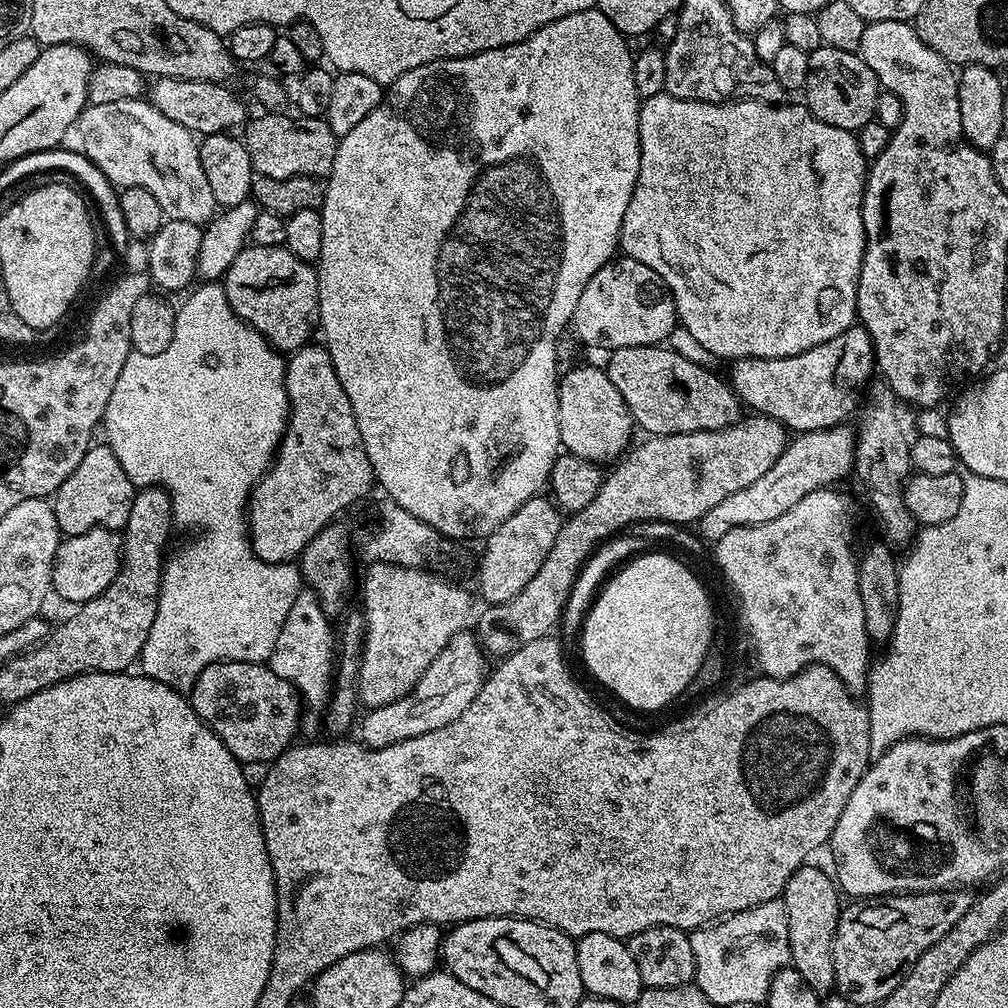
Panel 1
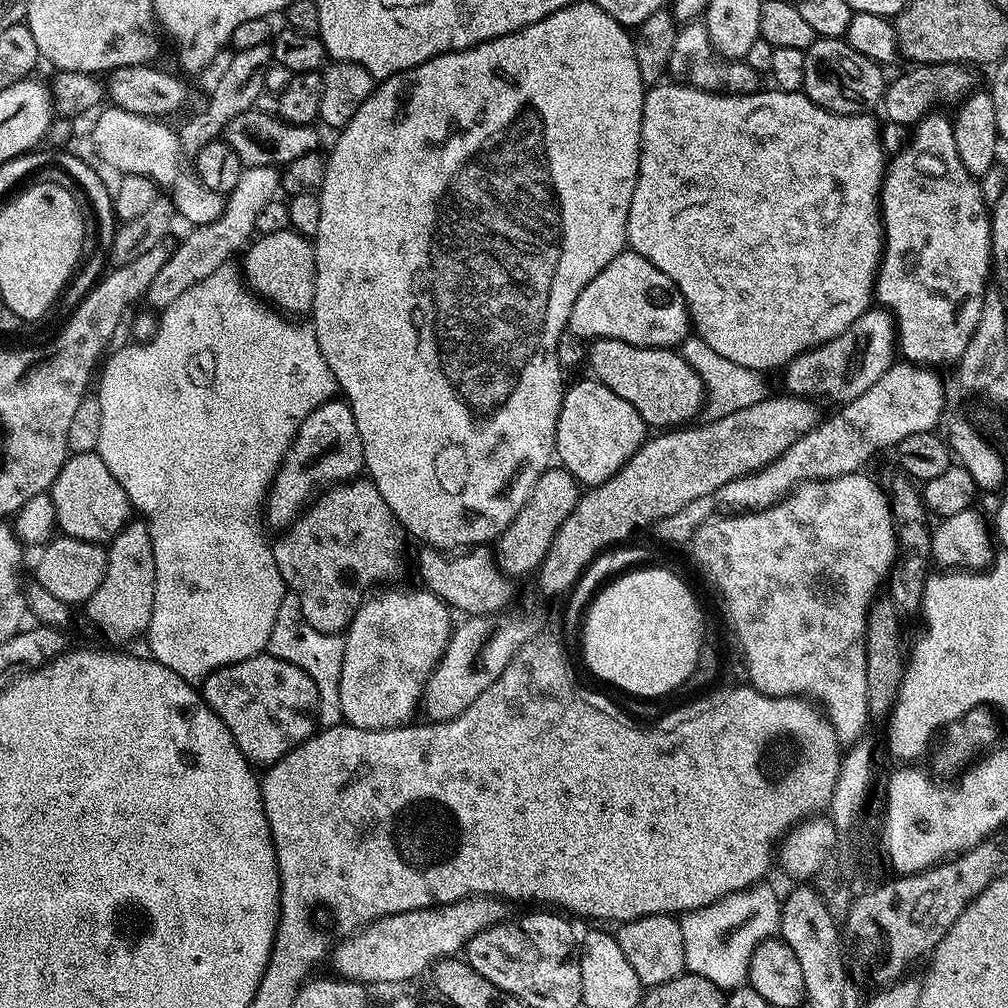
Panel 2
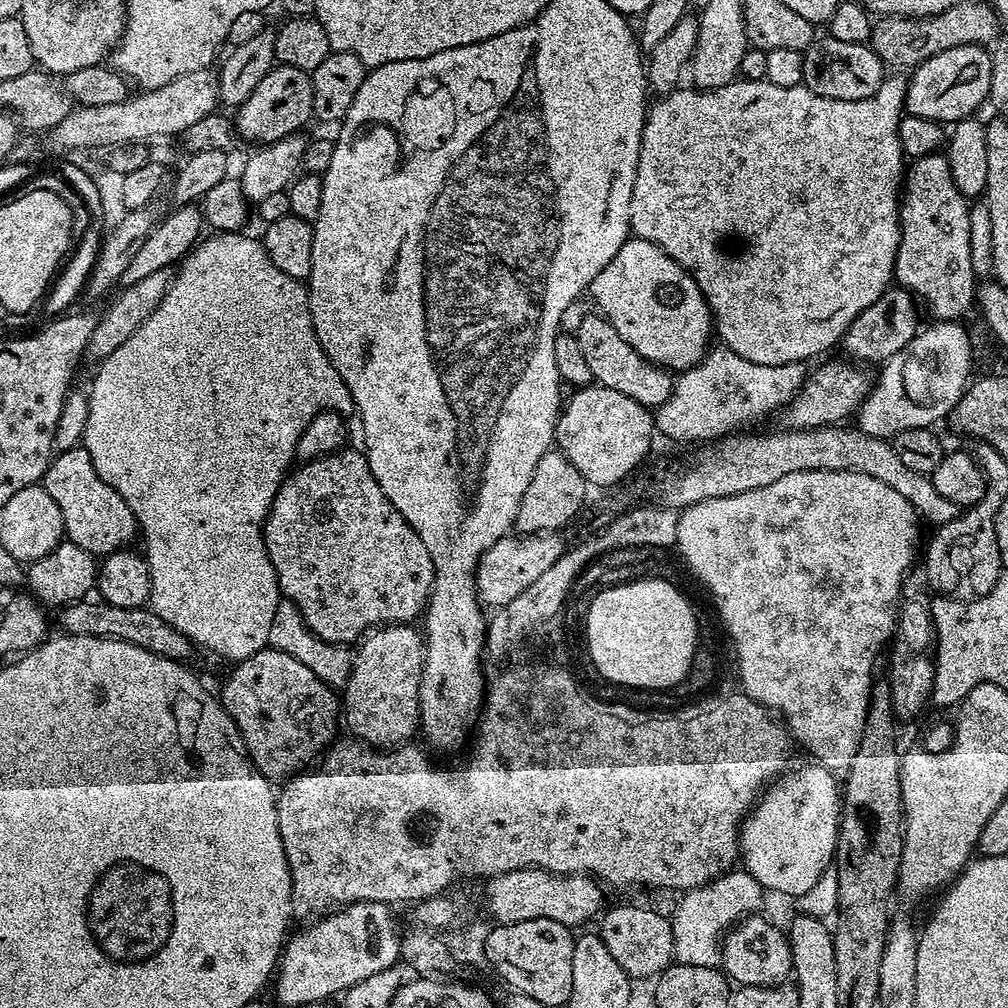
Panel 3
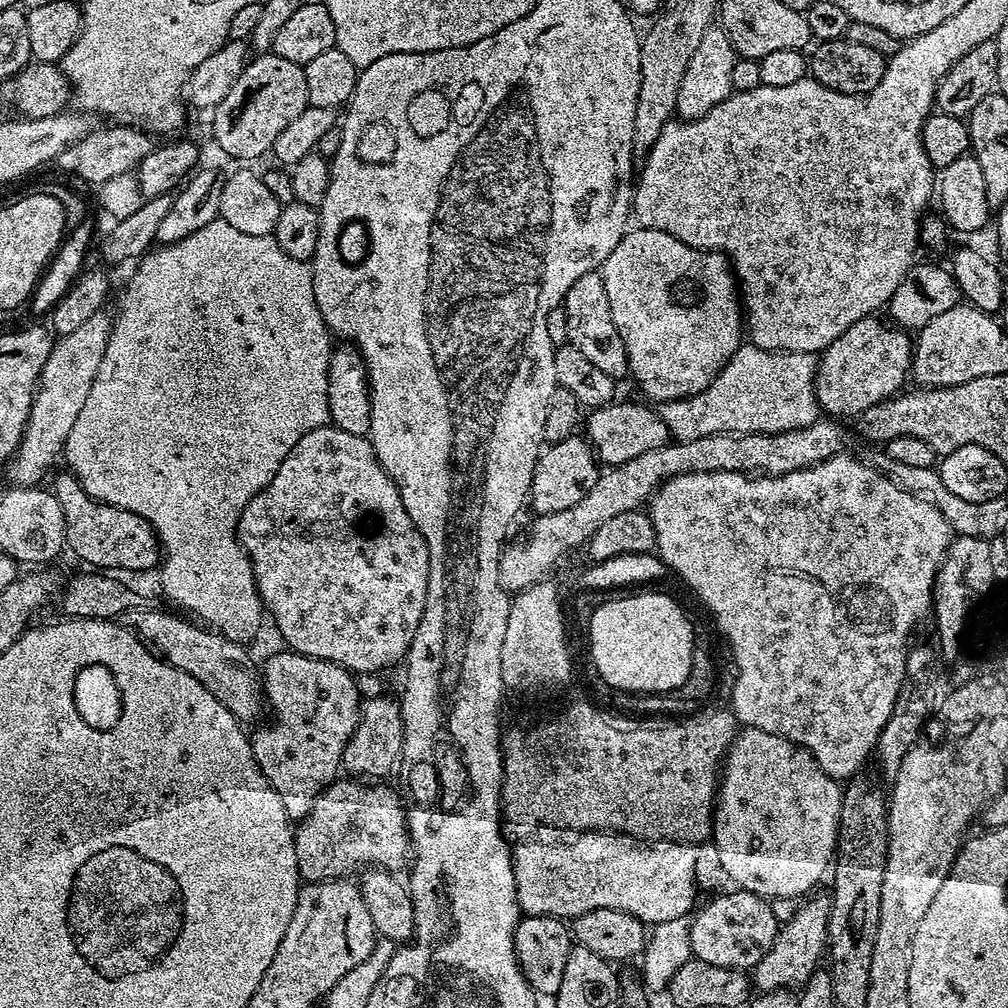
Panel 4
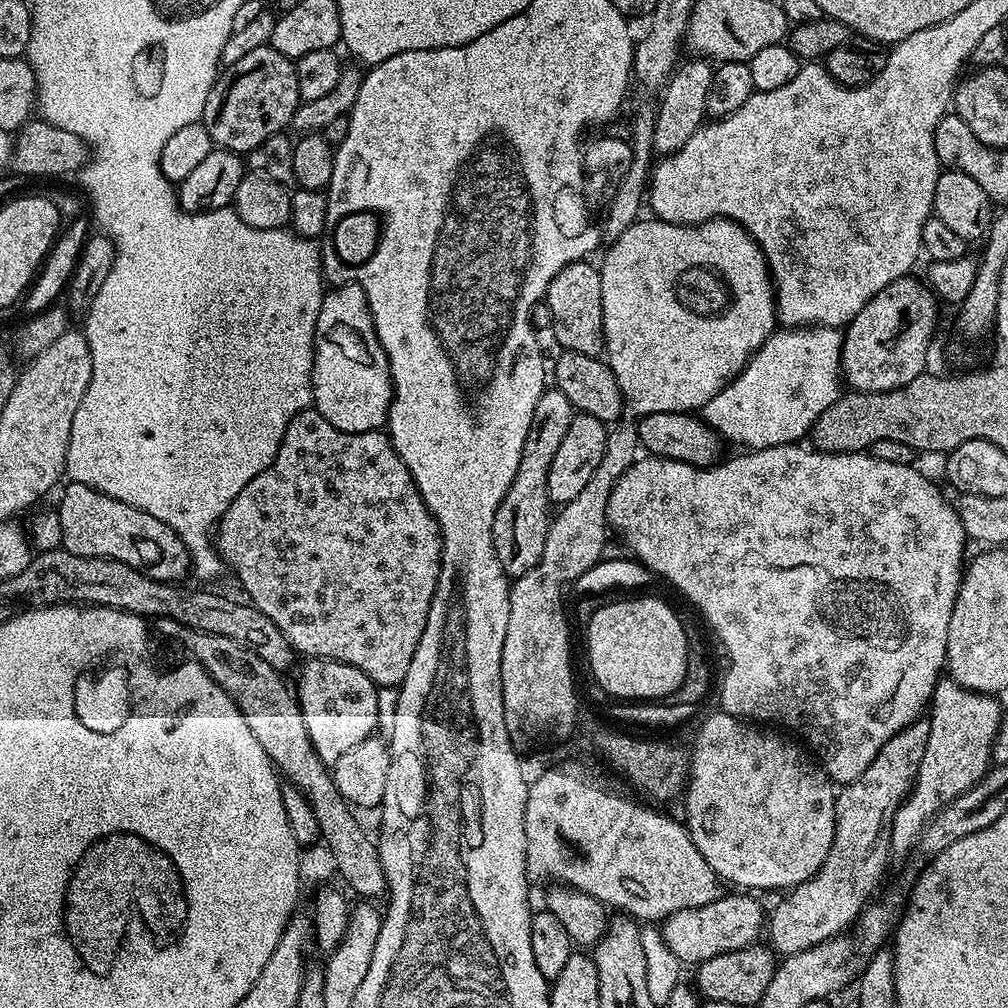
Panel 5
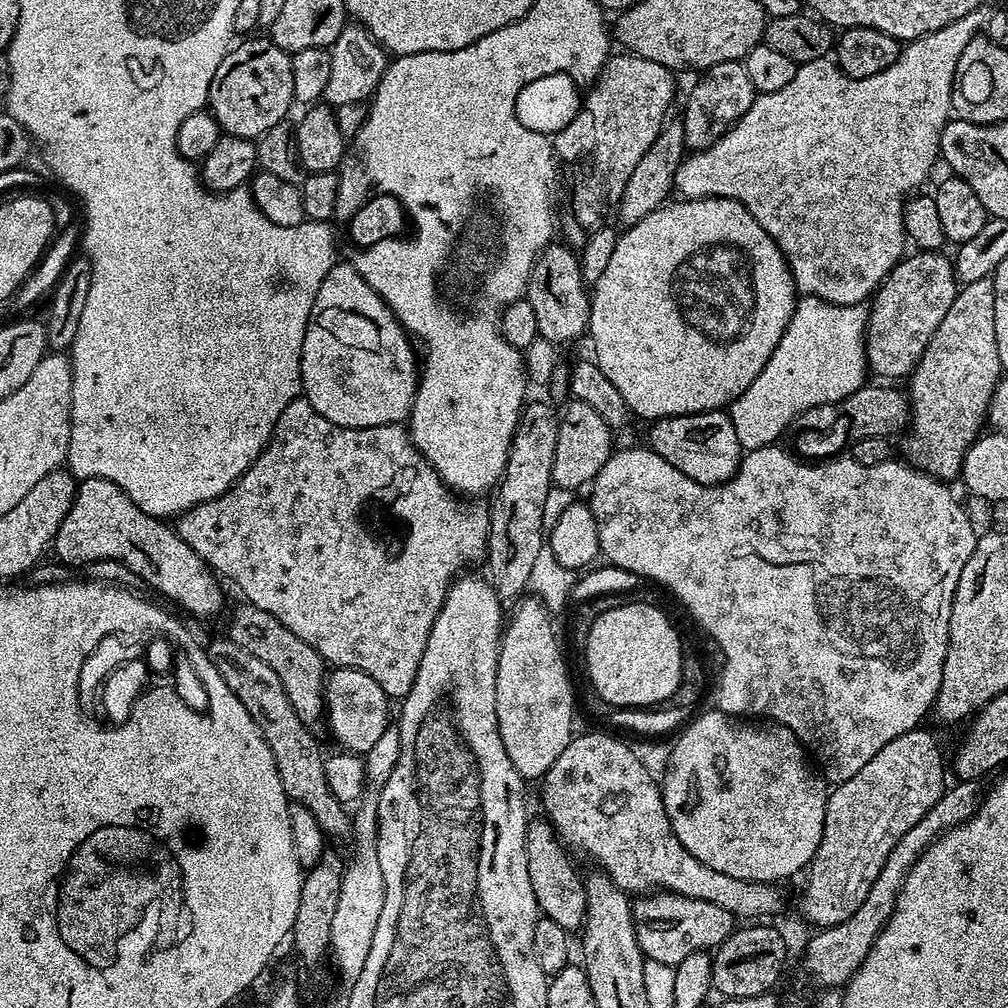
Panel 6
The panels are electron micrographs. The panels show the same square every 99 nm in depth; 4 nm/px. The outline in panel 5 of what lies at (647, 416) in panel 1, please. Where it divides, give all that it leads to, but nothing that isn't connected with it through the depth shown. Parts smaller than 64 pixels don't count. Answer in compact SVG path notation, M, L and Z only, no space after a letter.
M587 259L567 264L548 287L546 303L550 317L550 333L566 352L600 356L604 350L604 323L602 322L602 278L600 269Z

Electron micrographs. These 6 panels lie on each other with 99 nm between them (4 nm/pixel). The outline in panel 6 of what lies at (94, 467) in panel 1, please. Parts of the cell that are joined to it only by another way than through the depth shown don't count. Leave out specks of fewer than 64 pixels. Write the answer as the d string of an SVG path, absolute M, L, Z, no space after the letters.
M106 478L79 481L74 502L56 531L54 552L55 548L55 559L65 566L87 566L96 560L122 562L145 585L149 584L192 616L216 616L224 604L224 592L216 573L182 542L175 527L159 516L143 512Z

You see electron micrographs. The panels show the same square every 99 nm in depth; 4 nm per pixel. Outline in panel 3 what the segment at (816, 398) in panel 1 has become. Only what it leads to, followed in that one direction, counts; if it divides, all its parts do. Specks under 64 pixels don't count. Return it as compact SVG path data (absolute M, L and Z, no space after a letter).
M889 286L878 298L878 302L874 302L874 306L866 306L866 310L862 310L862 314L858 314L858 318L854 318L852 325L844 331L843 355L857 361L869 360L875 366L883 365L884 361L898 354L898 350L909 344L920 331L922 321L916 313L916 304L918 305L917 297L905 288Z

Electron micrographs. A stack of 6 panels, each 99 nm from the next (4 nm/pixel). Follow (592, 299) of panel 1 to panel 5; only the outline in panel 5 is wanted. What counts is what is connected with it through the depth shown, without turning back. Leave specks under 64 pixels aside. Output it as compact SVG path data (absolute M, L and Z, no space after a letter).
M641 218L630 226L630 230L626 230L626 234L622 234L607 249L608 253L602 257L602 263L608 267L608 304L612 304L612 312L616 312L616 316L628 316L628 380L648 380L648 392L627 392L624 395L625 405L629 409L636 411L637 417L649 416L650 414L662 414L663 412L686 412L695 413L697 410L703 409L706 402L710 402L710 398L714 398L714 394L718 394L718 390L726 387L731 380L741 372L748 364L748 359L752 357L762 345L772 337L774 329L777 327L776 319L776 298L772 287L772 277L768 271L768 263L762 254L762 250L756 245L756 240L747 232L741 224L736 224L732 220L717 218L715 220L707 220L704 224L671 224L665 220L657 220L655 218Z

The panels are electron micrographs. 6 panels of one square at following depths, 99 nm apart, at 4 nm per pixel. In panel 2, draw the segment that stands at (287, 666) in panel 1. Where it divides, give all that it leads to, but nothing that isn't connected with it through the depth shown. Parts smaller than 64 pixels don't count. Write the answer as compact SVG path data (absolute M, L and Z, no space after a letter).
M285 591L282 605L279 607L278 616L274 622L274 628L268 639L267 651L269 655L281 658L298 666L308 674L315 684L317 696L317 725L320 728L333 728L343 723L341 714L341 672L342 654L345 653L344 640L337 633L326 633L314 629L306 622L302 614L301 603L298 596L290 591Z

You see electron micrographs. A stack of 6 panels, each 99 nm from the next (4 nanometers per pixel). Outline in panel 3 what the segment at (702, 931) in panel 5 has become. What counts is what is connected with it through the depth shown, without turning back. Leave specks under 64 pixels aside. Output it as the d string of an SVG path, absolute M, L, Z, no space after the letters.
M753 914L744 917L724 933L720 946L720 964L724 975L737 985L771 988L785 983L793 975L792 947L788 945L783 927L771 924L764 914Z

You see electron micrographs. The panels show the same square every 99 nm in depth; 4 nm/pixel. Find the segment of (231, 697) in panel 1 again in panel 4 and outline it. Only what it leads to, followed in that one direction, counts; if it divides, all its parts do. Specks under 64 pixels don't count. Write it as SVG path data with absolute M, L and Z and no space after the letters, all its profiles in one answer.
M283 650L284 652L276 652L269 658L265 664L262 664L262 679L264 681L264 699L267 707L272 708L272 721L269 724L261 723L255 733L251 733L250 739L252 741L252 753L258 762L258 766L262 770L262 774L266 778L266 782L270 782L270 786L274 786L274 790L278 794L278 798L282 798L282 807L286 809L286 814L294 822L299 822L302 818L306 818L306 814L310 814L310 810L314 810L314 802L329 788L330 785L341 775L342 765L344 763L344 751L350 742L350 738L354 734L354 730L360 721L360 709L362 707L362 697L359 686L357 684L357 677L349 672L347 668L331 664L325 660L318 658L310 658L303 656L291 650Z

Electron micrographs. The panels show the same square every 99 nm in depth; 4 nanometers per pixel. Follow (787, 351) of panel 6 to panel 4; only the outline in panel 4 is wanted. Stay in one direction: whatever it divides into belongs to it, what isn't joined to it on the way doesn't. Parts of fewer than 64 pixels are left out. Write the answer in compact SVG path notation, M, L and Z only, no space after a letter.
M751 342L741 343L740 349L726 362L726 366L702 390L681 400L666 400L659 405L662 422L666 422L669 437L683 442L694 438L706 438L710 434L778 434L810 426L821 419L820 403L816 401L817 357L811 352L771 352L762 350Z

